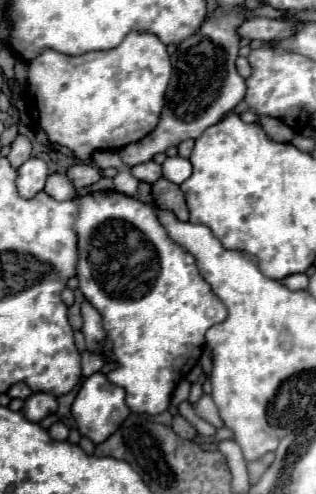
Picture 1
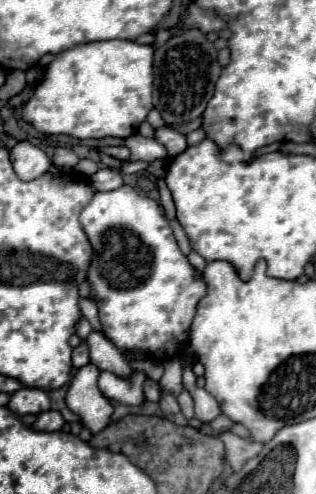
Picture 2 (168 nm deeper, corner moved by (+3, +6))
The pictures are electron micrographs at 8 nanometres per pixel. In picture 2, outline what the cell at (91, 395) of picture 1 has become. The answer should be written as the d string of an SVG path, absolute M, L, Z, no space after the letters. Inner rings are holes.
M93 363L81 367L75 373L65 397L67 407L81 417L83 427L87 427L91 433L105 429L113 415L111 401L97 387L99 373L101 371Z

